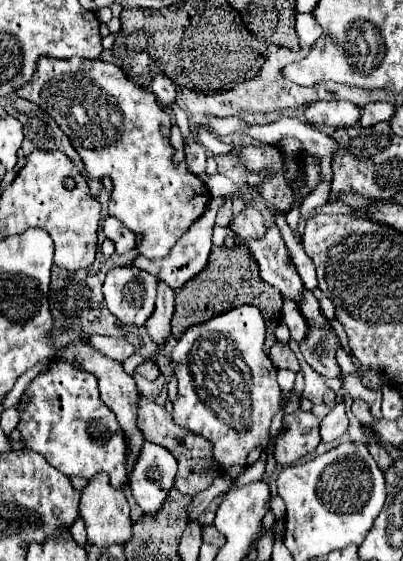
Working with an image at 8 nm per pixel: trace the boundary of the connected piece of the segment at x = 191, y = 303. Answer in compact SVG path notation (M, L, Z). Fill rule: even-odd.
M212 246L212 254L208 260L208 266L192 280L188 280L180 290L176 290L176 308L172 316L172 336L180 338L190 326L202 324L218 314L228 312L234 306L242 304L252 304L258 306L264 320L266 320L266 342L264 342L264 352L268 354L270 346L274 344L276 336L274 330L280 324L280 306L282 306L282 294L274 288L268 286L258 274L258 266L254 258L250 256L248 248L244 246Z

